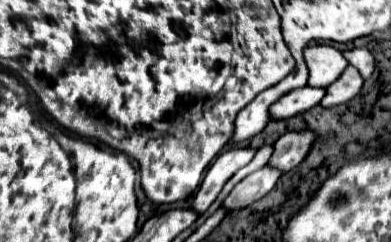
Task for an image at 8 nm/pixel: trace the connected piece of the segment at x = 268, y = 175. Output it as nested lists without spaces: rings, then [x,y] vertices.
[[[270,165],[254,171],[252,175],[248,175],[246,179],[242,179],[242,181],[232,189],[232,193],[224,199],[222,207],[226,207],[228,211],[248,207],[248,205],[254,203],[256,199],[264,197],[264,195],[276,185],[276,181],[278,181],[280,177],[282,177],[282,171],[272,169]]]

